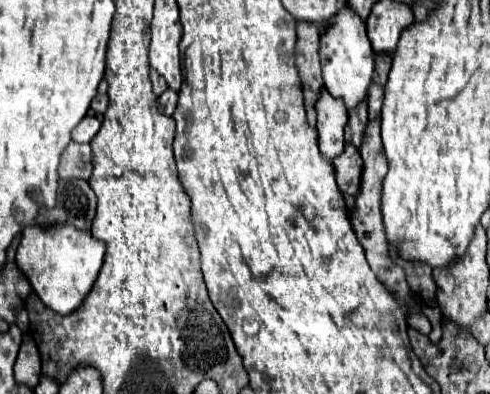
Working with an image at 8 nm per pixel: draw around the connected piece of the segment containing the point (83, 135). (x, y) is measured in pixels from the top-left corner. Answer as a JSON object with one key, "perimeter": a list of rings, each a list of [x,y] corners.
{"perimeter":[[[84,116],[82,122],[72,130],[72,140],[90,142],[98,130],[100,130],[100,122],[94,116]]]}

